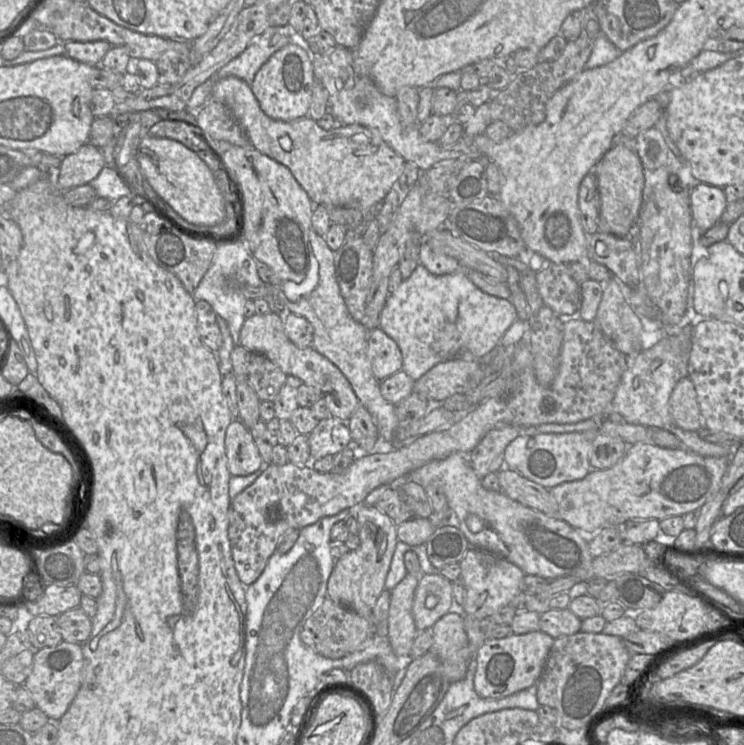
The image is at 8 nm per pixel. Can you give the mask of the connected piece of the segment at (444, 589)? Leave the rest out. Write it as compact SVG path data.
M439 572L420 576L413 602L413 617L418 632L430 630L449 612L462 613L456 606L450 580Z

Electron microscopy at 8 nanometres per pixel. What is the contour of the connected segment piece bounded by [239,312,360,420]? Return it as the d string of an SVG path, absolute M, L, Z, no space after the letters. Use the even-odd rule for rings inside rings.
M275 313L254 315L245 319L240 331L239 344L249 351L259 353L275 363L286 375L296 376L313 387L330 410L332 417L349 420L360 405L350 382L329 359L314 348L299 348L285 334L283 316Z

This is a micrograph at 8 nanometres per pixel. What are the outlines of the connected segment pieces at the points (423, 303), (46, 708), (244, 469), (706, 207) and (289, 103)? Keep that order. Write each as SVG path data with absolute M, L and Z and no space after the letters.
M418 264L409 278L388 295L380 314L379 327L398 344L403 357L402 370L416 381L440 362L452 358L483 358L500 343L517 319L516 309L509 299L483 292L465 274L434 275Z
M62 641L34 651L33 665L24 682L35 707L44 712L50 721L57 723L68 710L82 683L82 645Z
M233 419L227 427L224 443L227 468L231 475L249 475L265 464L250 429L239 419Z
M696 183L690 190L690 209L693 223L701 234L720 222L728 201L723 188Z
M296 39L276 51L256 73L251 90L261 110L271 119L290 122L308 115L315 82L312 55L305 44Z

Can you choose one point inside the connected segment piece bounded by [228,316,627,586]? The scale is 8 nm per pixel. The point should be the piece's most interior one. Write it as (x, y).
(288, 496)

